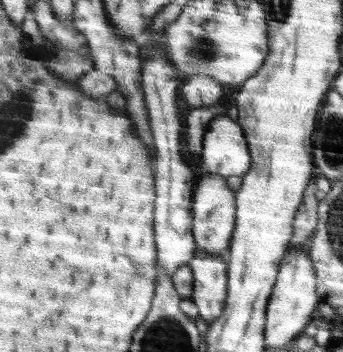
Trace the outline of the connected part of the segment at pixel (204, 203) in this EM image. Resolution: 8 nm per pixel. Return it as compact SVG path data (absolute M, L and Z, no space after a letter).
M203 171L194 192L194 240L198 249L209 255L226 257L227 249L237 227L237 202L235 191L227 185L225 177Z

